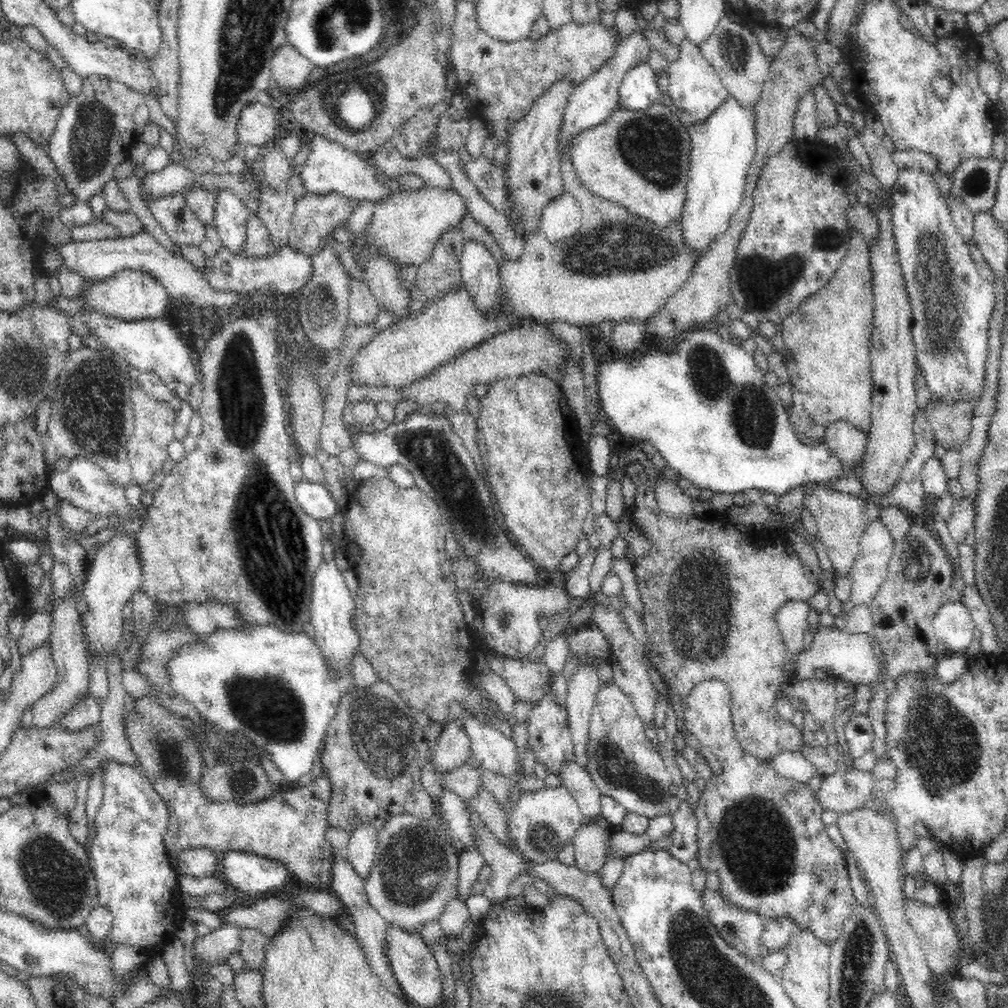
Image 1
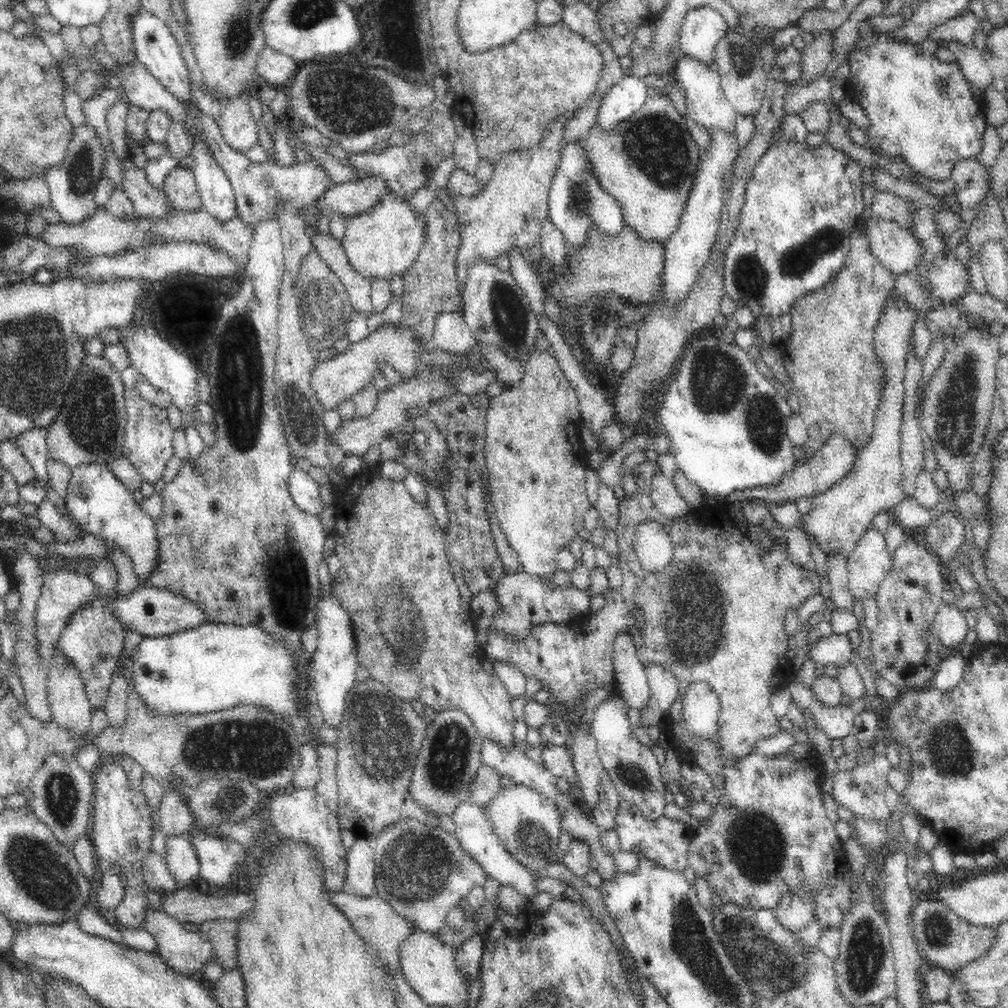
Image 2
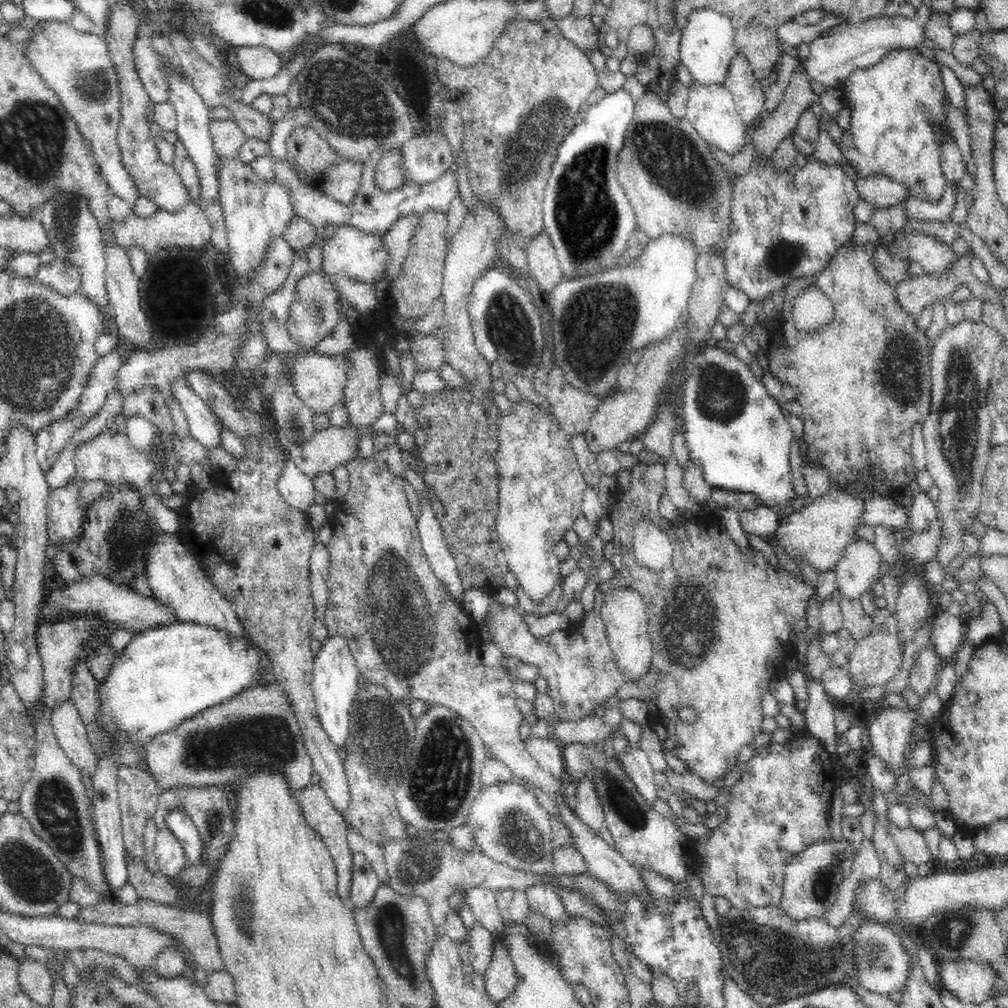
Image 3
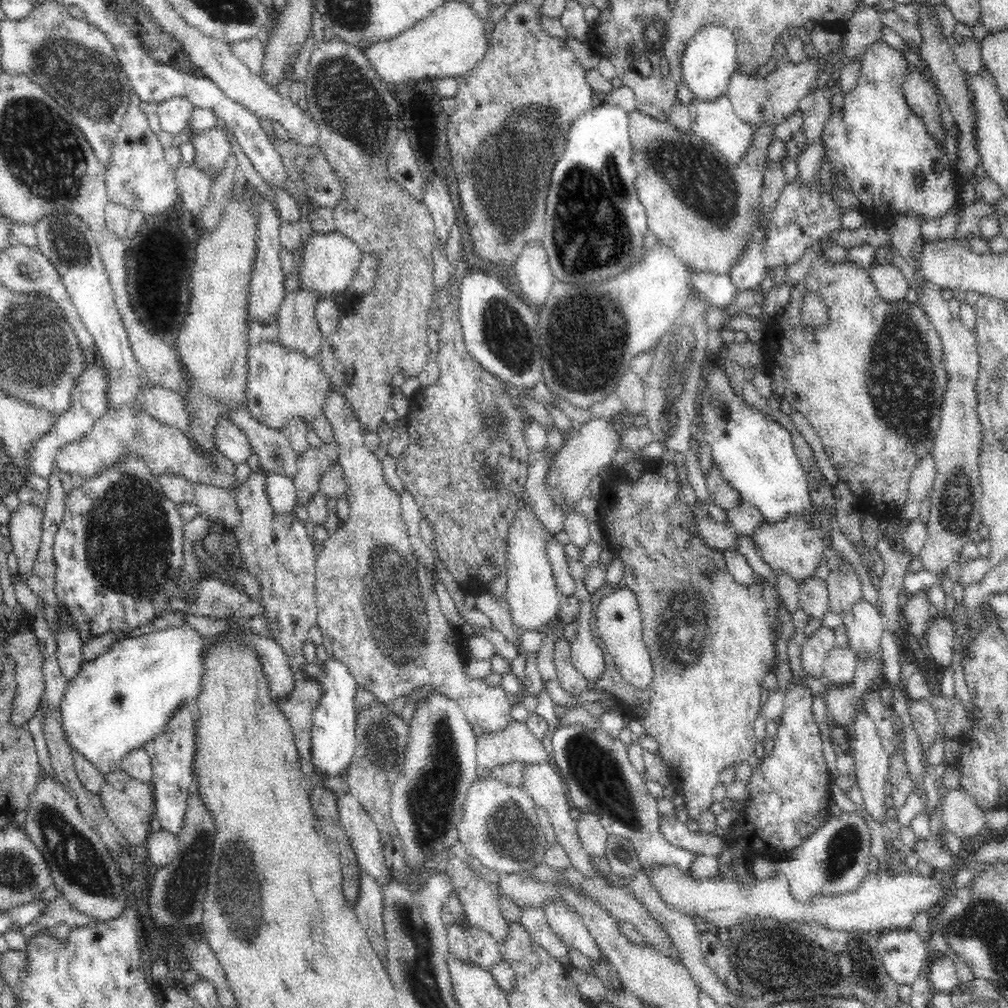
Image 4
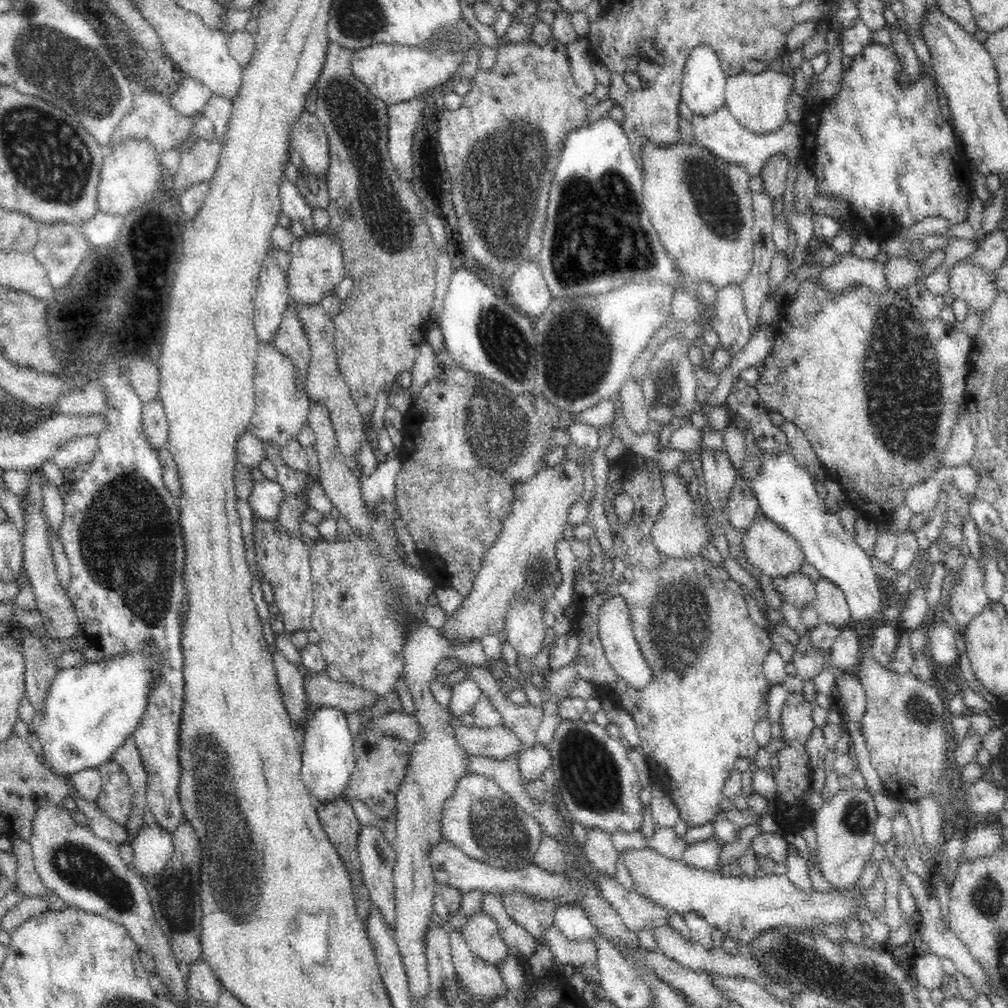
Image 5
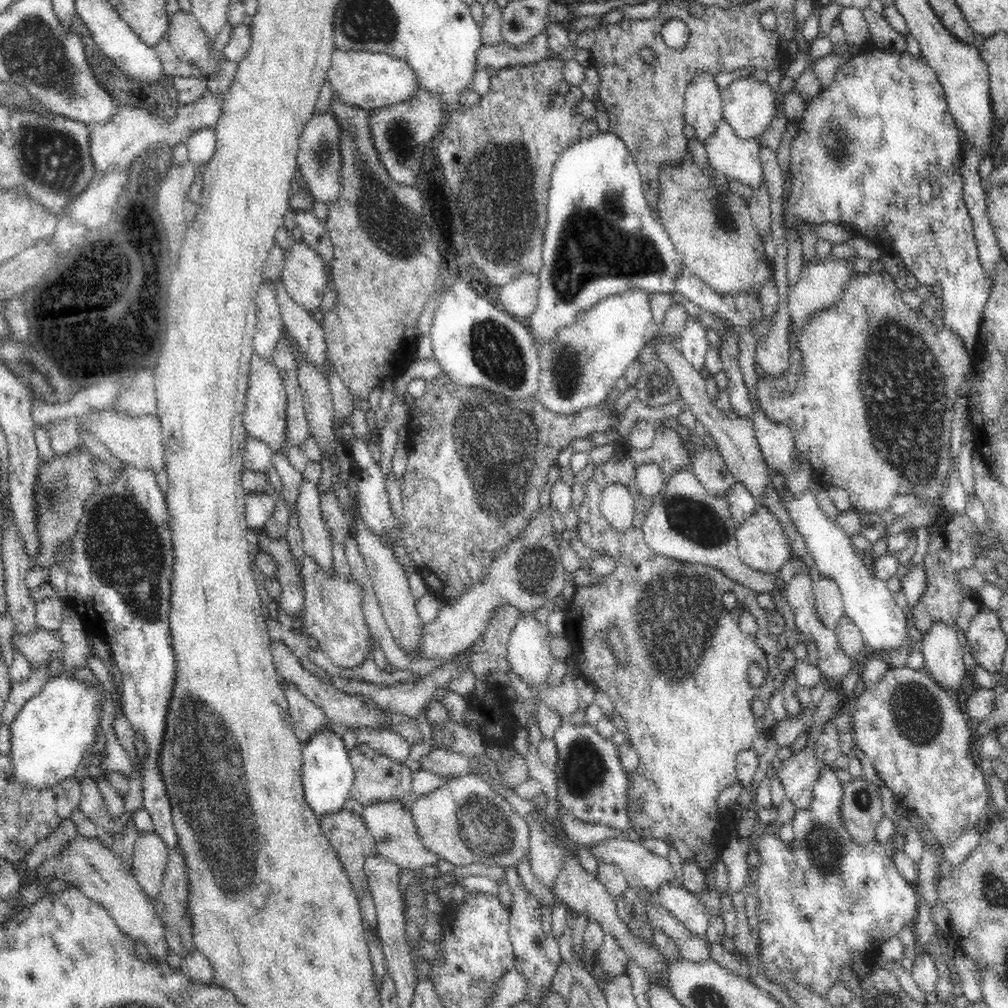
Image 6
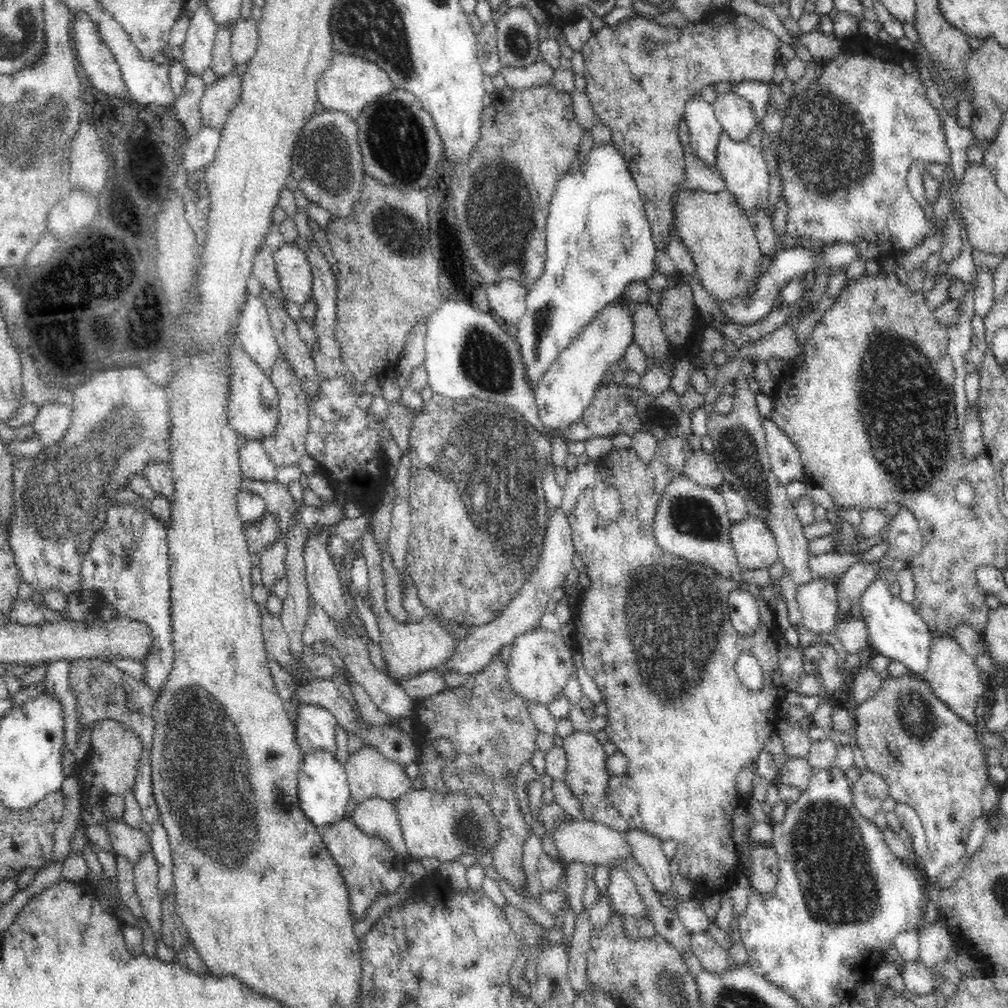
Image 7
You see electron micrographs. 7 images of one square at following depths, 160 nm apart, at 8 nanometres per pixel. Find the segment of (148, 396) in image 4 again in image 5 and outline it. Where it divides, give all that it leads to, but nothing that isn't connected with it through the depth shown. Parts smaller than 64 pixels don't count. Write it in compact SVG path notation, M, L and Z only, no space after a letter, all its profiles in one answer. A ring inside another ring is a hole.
M160 397L146 401L143 407L143 419L152 447L159 451L169 444L170 421Z

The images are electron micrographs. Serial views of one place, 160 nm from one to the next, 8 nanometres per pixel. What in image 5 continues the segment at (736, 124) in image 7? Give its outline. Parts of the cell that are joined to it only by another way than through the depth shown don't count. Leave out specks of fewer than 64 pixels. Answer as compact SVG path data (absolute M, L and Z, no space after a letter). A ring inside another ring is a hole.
M785 67L779 71L766 70L756 74L742 71L727 77L725 102L744 128L761 135L770 134L776 132L788 118L786 106L792 92L796 91L794 84L794 75Z

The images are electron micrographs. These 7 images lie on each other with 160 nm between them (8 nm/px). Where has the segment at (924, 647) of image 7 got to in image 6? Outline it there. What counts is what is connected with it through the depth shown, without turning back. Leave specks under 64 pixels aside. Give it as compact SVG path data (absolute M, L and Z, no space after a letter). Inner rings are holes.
M779 477L777 480L774 478L774 480L780 496L780 504L790 516L796 532L806 542L808 554L812 556L812 562L818 570L817 574L820 574L821 578L833 580L838 585L843 598L845 615L856 628L861 630L866 649L880 650L886 654L894 648L910 646L907 640L907 622L904 612L894 601L886 581L875 576L872 559L866 556L866 552L854 546L846 530L843 530L834 520L830 520L826 512L820 510L818 498L812 490L808 489L796 494L796 492L790 492L790 487L786 485L784 478Z

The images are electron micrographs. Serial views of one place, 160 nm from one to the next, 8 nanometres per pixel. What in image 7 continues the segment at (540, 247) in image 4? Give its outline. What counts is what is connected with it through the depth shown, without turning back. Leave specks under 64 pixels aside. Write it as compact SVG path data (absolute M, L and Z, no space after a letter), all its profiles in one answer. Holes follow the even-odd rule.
M504 280L494 286L488 286L486 294L491 312L496 312L502 322L506 320L514 324L514 330L525 313L528 288L520 286L514 280Z

